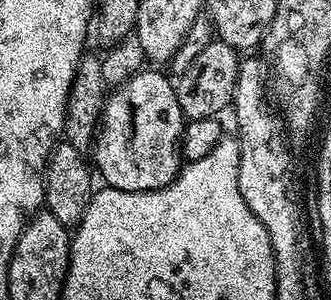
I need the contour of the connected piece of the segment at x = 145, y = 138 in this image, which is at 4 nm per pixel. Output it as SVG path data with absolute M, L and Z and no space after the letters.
M144 68L106 95L93 143L93 166L110 189L160 190L179 175L185 119L175 95L175 82L159 70Z

